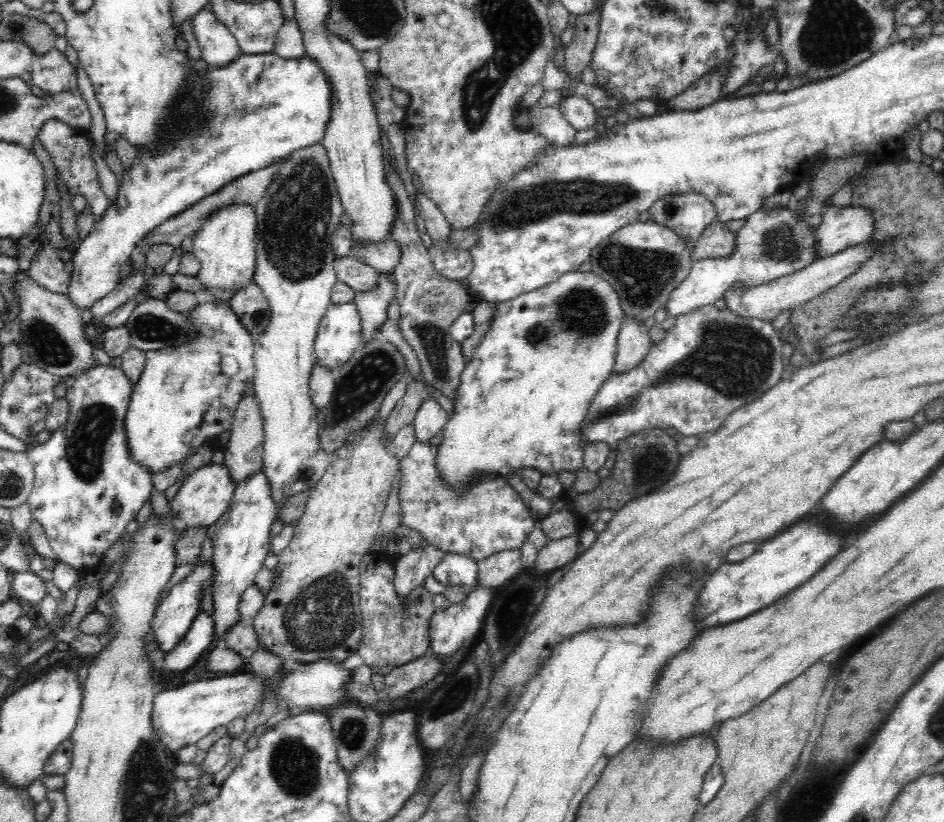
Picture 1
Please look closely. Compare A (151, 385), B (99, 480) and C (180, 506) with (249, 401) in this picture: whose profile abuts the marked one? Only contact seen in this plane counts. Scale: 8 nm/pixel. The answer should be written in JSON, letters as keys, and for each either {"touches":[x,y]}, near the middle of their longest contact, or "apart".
{"A":{"touches":[237,408]},"B":"apart","C":{"touches":[229,474]}}

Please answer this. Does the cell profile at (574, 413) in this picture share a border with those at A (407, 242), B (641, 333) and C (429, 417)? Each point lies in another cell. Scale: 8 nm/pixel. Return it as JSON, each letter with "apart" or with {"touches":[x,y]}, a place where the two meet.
{"A":{"touches":[459,381]},"B":{"touches":[615,346]},"C":{"touches":[445,422]}}

